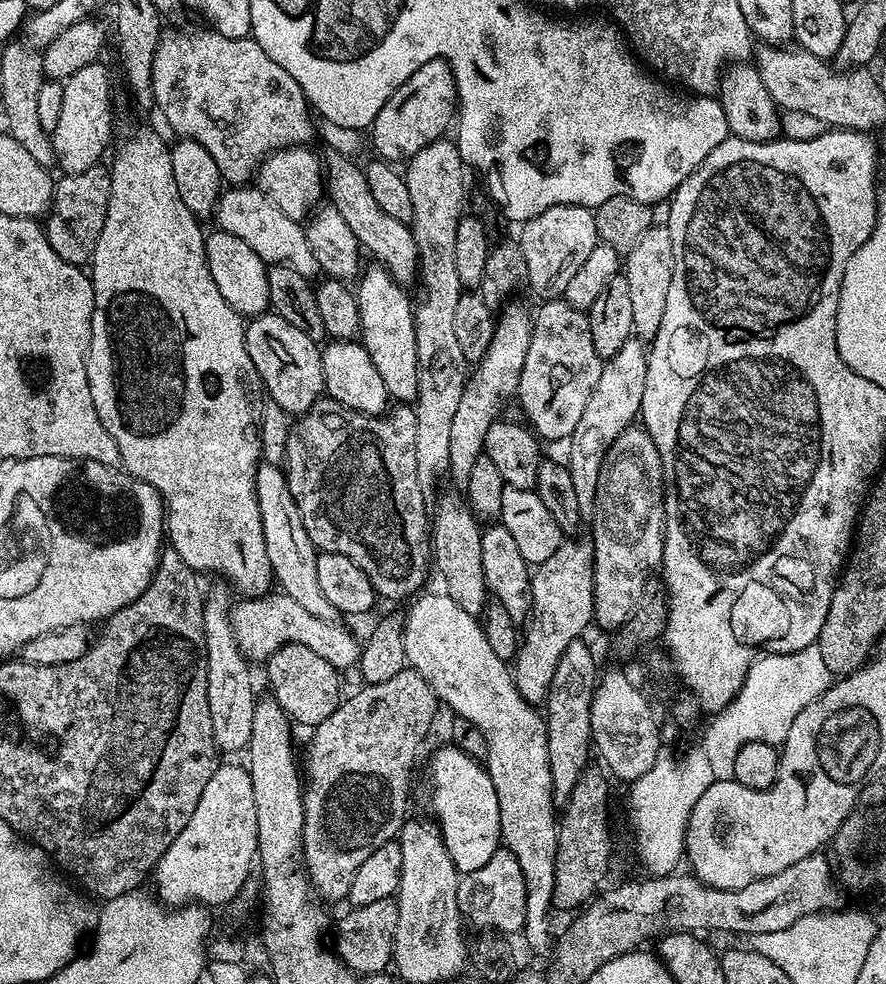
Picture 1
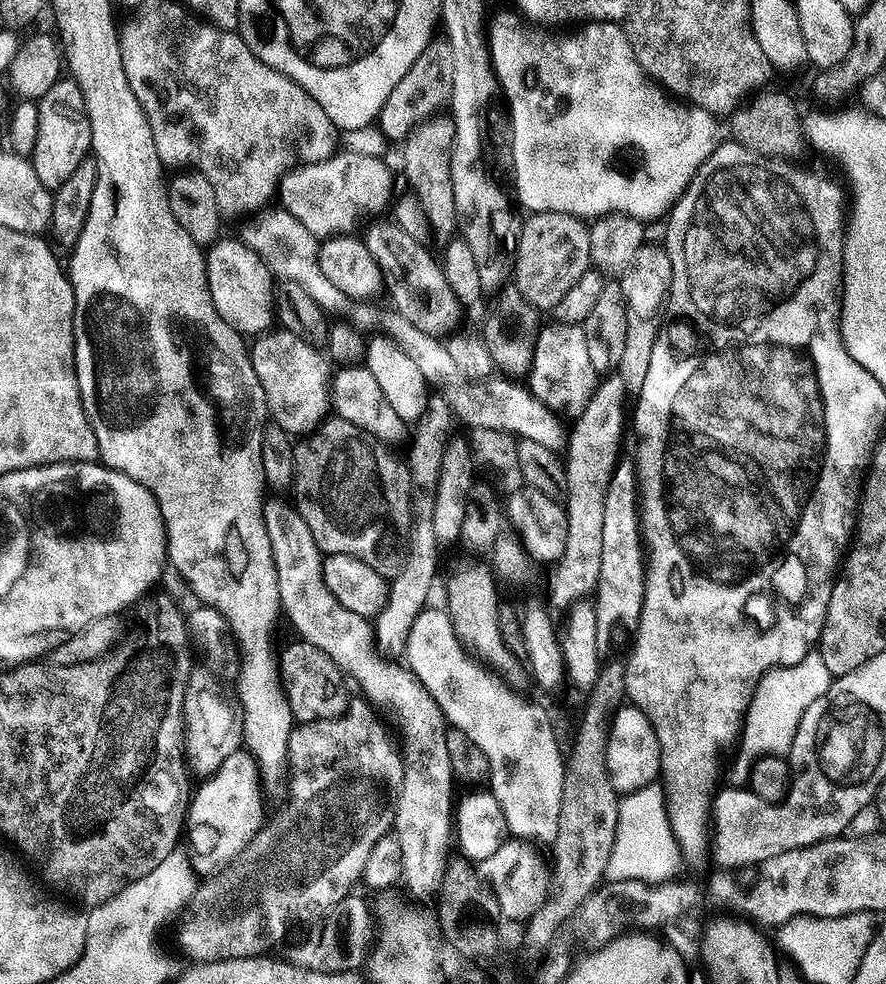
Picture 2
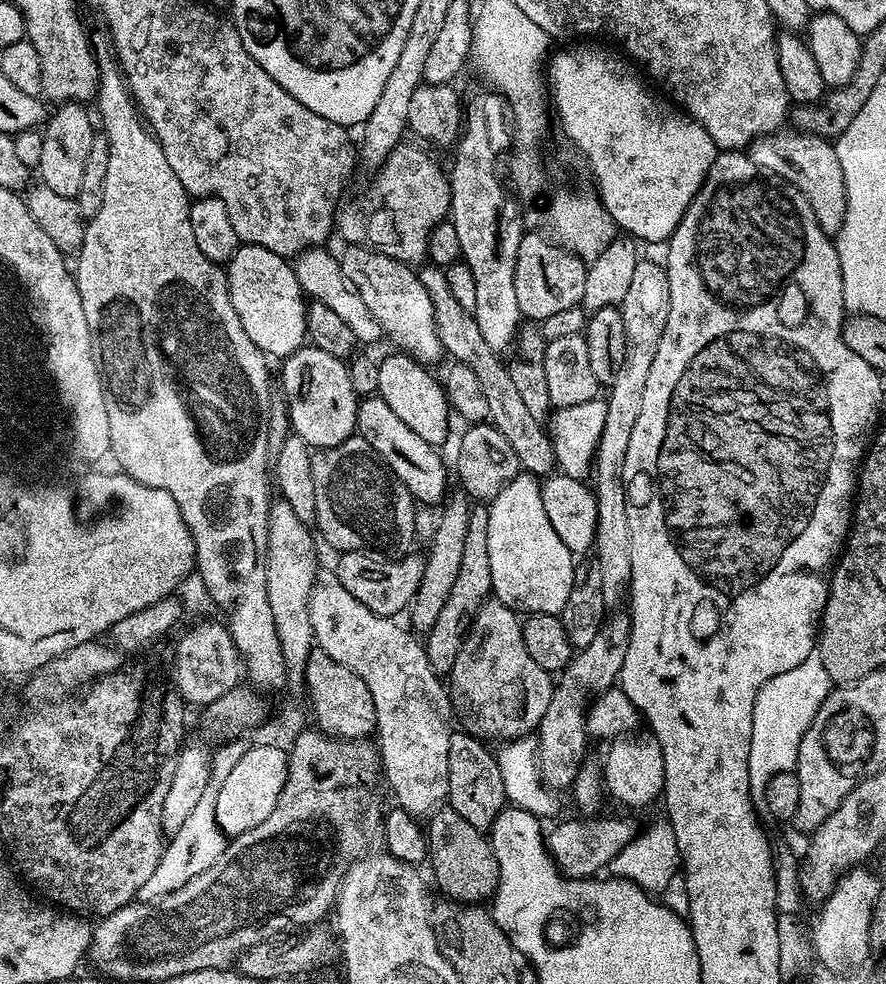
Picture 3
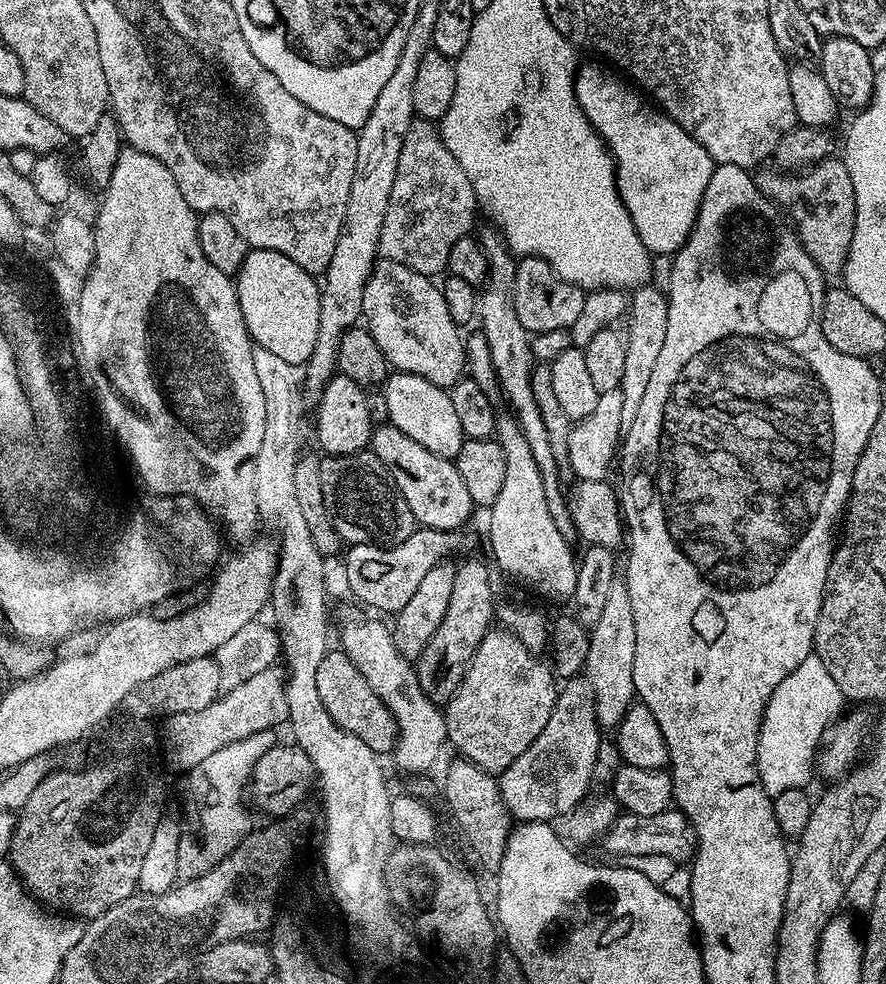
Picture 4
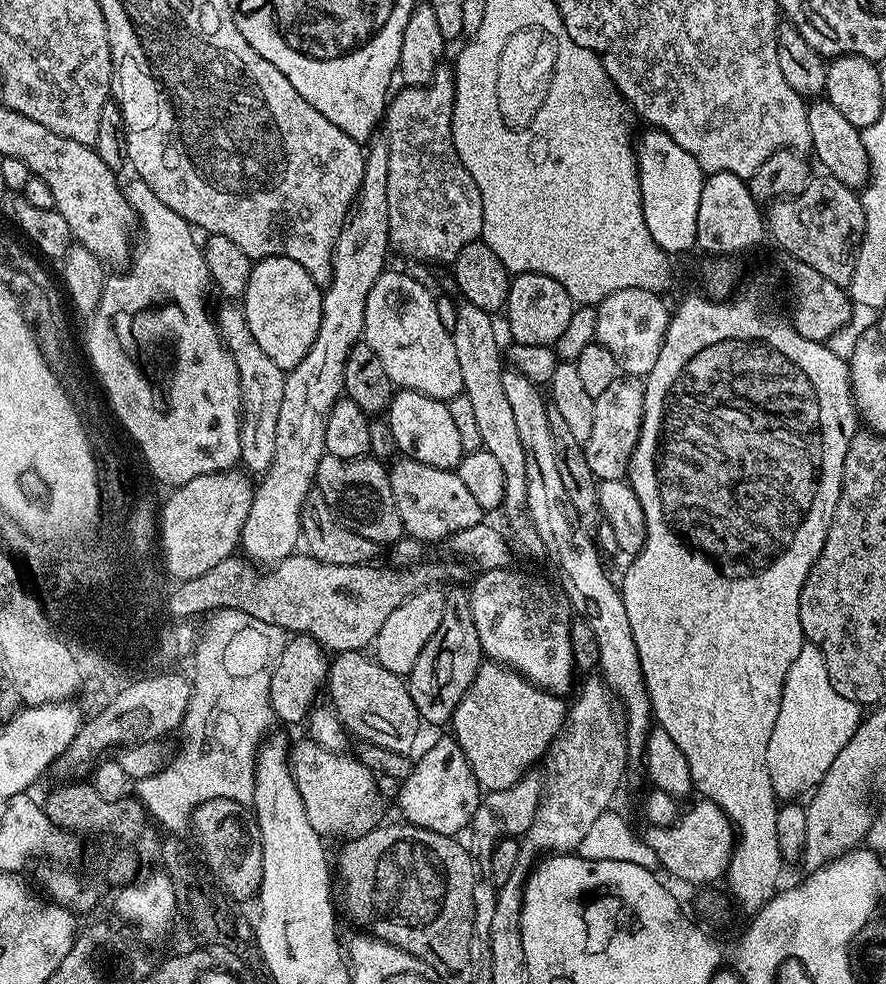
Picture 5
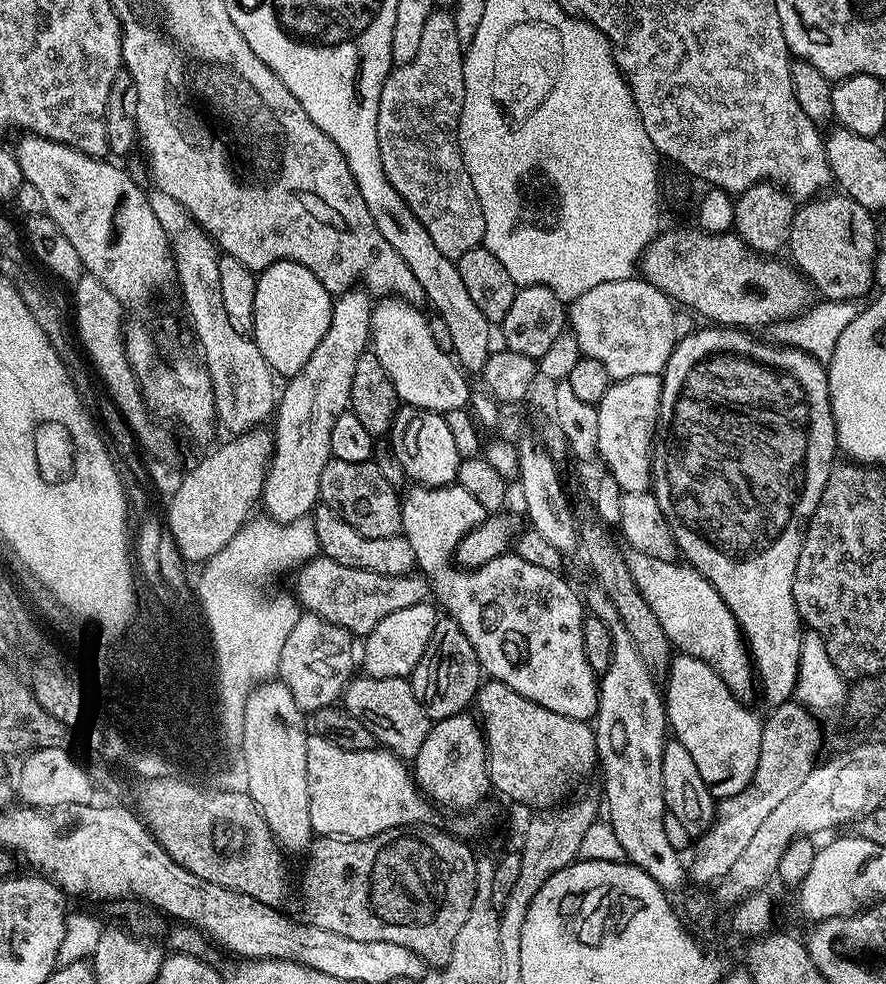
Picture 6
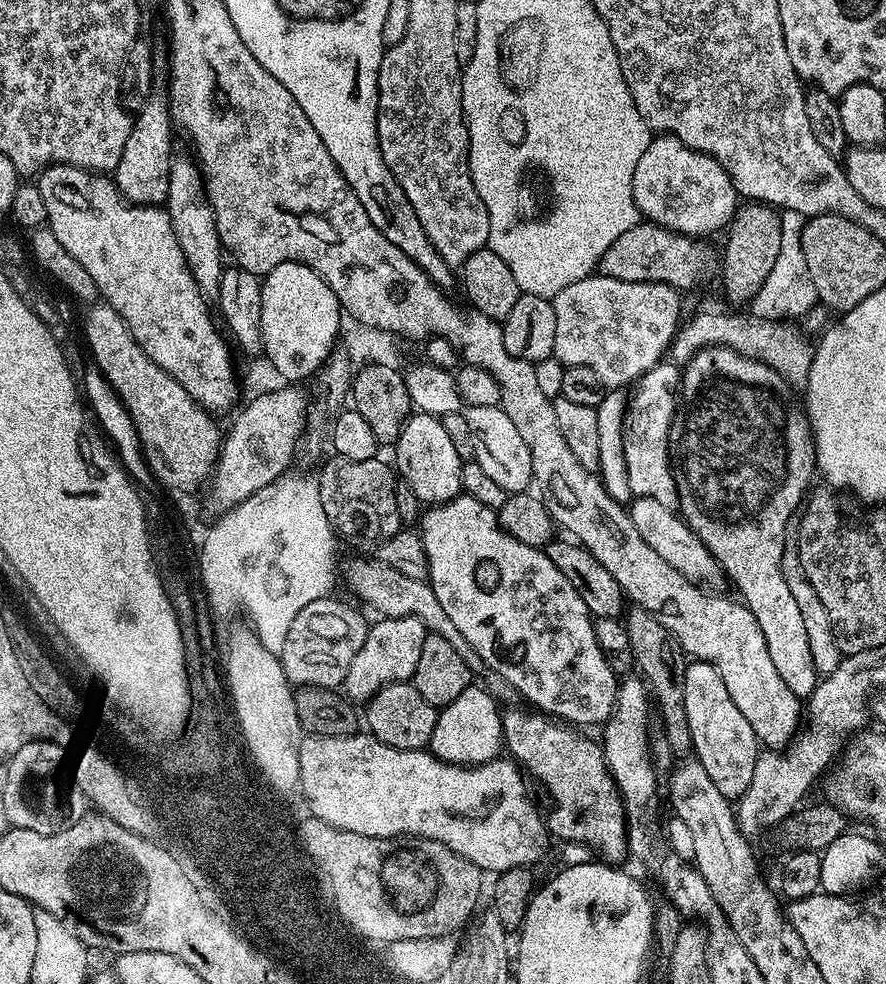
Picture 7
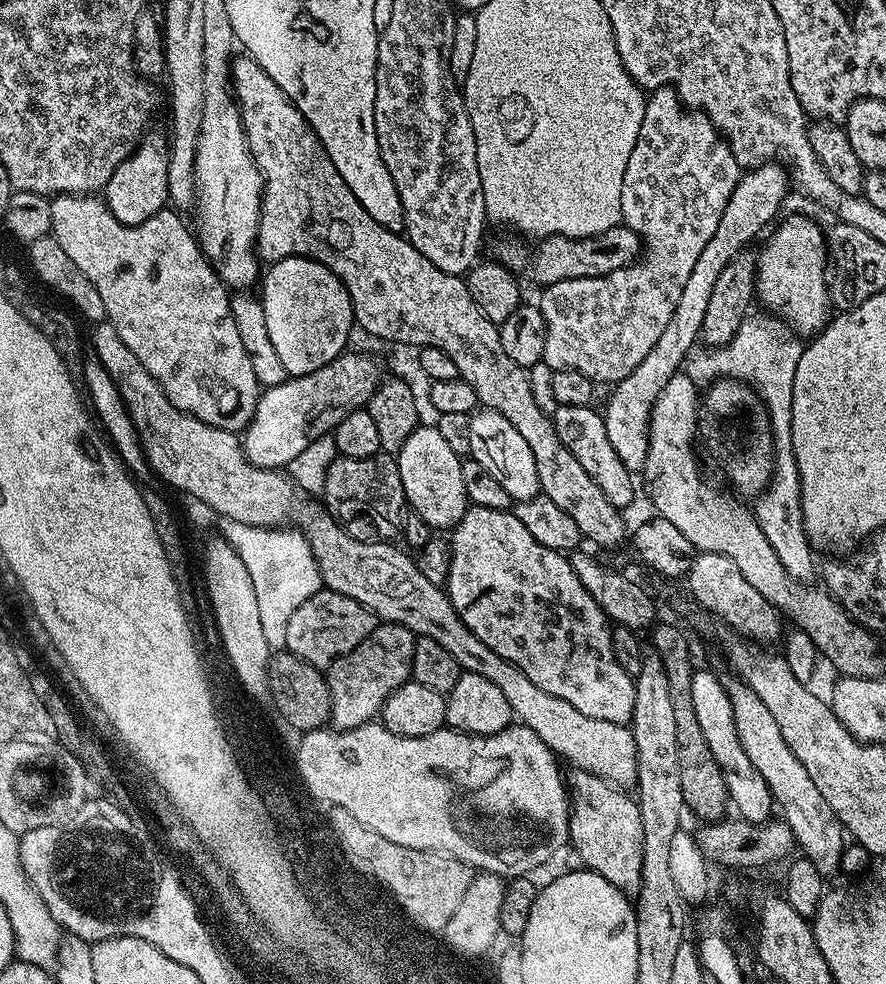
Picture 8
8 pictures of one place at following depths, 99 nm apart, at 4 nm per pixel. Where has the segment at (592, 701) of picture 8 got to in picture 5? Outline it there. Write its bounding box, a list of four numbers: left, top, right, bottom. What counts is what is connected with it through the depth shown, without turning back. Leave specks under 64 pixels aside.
[388,458,577,698]

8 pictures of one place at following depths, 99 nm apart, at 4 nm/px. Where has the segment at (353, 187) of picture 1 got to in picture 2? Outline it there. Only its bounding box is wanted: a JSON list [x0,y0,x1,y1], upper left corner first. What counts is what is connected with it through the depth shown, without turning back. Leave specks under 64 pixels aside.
[364,222,464,338]

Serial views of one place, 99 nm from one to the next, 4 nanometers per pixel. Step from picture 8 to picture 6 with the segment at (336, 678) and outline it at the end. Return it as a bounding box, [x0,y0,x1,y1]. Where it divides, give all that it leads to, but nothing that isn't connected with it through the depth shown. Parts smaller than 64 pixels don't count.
[362,603,438,678]

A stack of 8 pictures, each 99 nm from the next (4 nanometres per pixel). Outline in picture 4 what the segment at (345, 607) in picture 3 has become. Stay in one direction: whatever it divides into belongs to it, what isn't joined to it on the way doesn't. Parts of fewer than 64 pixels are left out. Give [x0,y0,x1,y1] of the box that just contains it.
[339,616,446,772]

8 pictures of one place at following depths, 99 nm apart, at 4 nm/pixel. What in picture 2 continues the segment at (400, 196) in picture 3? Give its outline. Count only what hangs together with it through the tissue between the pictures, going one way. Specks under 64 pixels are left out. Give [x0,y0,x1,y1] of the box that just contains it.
[278,150,393,238]

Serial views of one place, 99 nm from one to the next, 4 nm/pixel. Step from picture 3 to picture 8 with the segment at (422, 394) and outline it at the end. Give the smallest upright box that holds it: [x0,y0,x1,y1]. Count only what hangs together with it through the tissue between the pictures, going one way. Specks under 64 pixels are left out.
[398,426,470,530]

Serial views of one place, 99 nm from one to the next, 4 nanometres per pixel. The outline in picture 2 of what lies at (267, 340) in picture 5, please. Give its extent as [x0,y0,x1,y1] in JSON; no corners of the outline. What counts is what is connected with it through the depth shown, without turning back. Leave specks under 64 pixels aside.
[207,238,278,334]

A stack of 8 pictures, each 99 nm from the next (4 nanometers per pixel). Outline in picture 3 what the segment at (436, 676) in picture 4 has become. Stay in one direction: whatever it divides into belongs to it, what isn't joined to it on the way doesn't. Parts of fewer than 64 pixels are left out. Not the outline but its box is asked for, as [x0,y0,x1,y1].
[424,506,492,674]

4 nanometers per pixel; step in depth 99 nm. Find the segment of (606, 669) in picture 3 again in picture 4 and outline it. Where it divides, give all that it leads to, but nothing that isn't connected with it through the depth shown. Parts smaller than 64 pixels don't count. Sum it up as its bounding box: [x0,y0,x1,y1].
[498,678,602,823]

